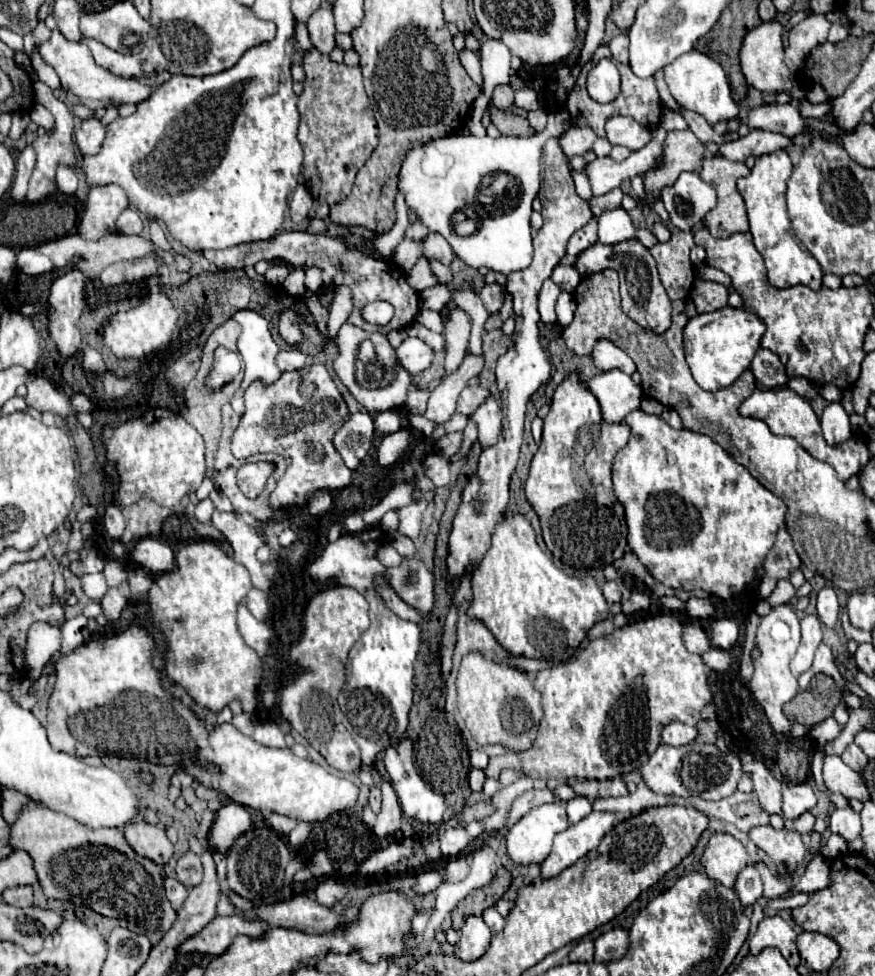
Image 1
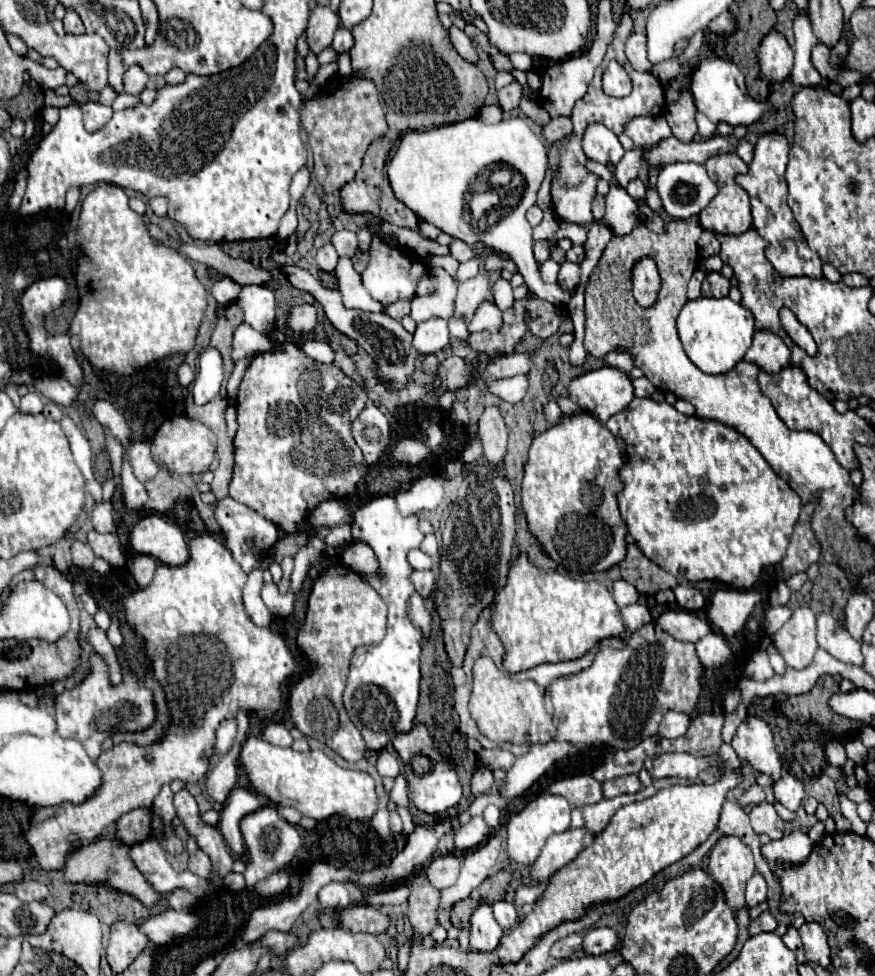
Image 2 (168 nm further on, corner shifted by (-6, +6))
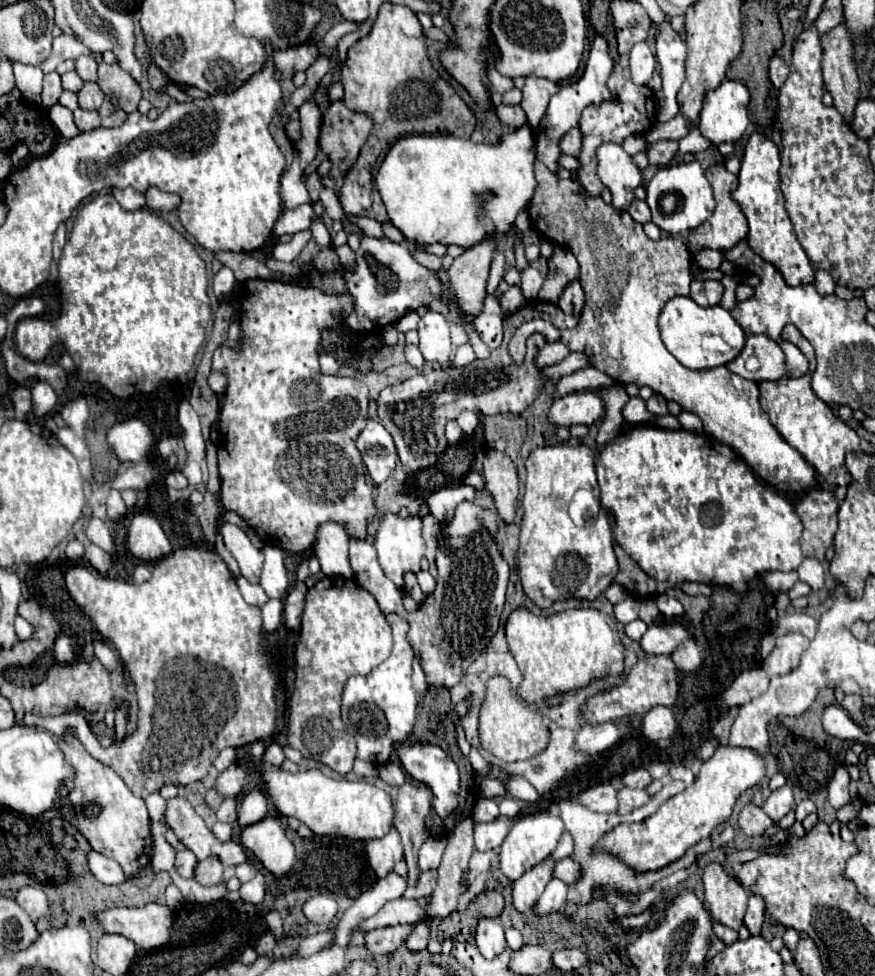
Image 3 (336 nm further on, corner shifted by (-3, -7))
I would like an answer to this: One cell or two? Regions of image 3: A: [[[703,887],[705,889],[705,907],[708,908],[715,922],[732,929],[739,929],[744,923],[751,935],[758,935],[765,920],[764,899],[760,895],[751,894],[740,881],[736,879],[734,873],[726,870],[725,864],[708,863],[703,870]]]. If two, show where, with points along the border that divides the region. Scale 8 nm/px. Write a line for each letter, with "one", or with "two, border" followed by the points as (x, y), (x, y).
A: two, border (750, 893), (746, 902), (743, 922)

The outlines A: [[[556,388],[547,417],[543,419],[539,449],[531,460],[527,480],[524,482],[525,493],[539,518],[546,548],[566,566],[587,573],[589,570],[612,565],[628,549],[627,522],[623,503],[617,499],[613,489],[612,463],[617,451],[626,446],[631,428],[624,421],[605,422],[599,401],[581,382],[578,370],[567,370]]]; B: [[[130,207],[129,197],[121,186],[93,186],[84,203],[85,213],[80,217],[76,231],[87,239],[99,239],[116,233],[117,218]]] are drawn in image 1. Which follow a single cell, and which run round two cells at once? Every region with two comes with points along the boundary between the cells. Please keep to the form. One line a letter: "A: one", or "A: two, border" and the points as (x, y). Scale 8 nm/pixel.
A: one
B: one

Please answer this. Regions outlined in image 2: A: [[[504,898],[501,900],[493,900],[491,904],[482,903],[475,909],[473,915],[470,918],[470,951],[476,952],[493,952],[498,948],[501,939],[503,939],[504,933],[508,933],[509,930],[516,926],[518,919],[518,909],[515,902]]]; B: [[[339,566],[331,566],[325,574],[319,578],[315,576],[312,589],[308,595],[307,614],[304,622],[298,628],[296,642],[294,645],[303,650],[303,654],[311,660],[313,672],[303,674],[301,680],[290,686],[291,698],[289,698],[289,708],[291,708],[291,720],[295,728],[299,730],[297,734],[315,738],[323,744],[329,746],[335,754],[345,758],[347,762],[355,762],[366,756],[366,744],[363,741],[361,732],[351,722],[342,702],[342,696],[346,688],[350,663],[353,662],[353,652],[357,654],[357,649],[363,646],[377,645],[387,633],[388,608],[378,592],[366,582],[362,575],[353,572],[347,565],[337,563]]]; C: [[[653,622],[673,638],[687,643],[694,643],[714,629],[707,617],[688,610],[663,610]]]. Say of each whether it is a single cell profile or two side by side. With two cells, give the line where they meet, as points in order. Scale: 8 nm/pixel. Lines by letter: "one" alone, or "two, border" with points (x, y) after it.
A: two, border (491, 904), (494, 919), (504, 932)
B: one
C: one

